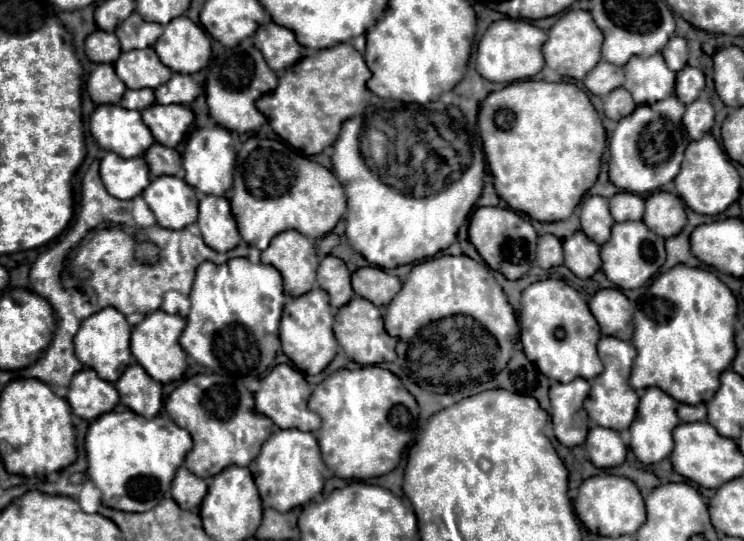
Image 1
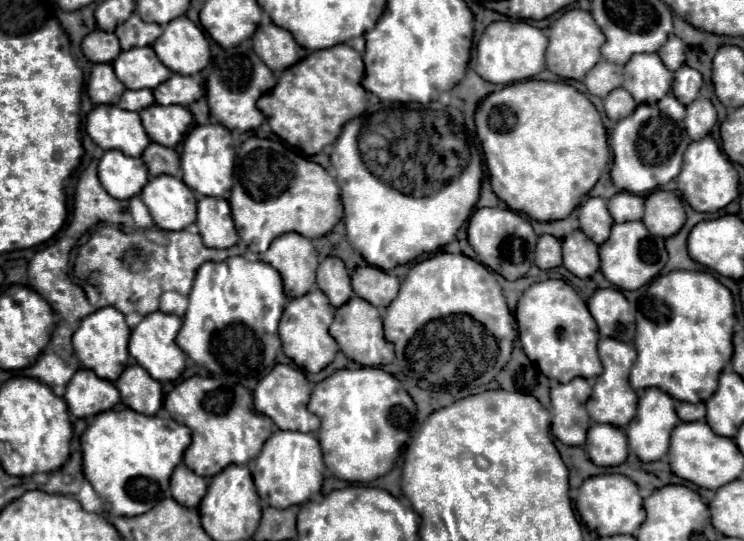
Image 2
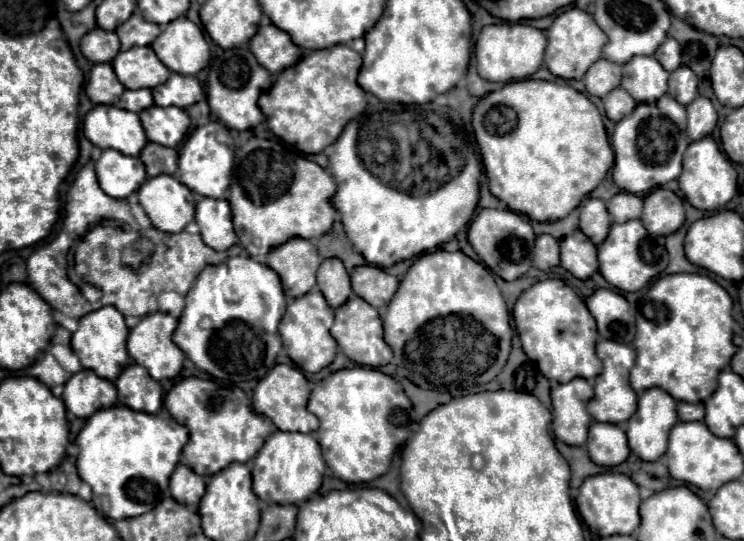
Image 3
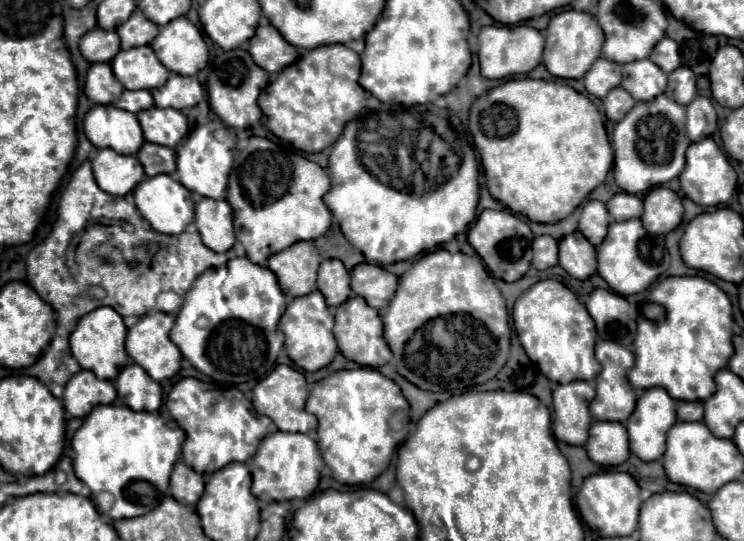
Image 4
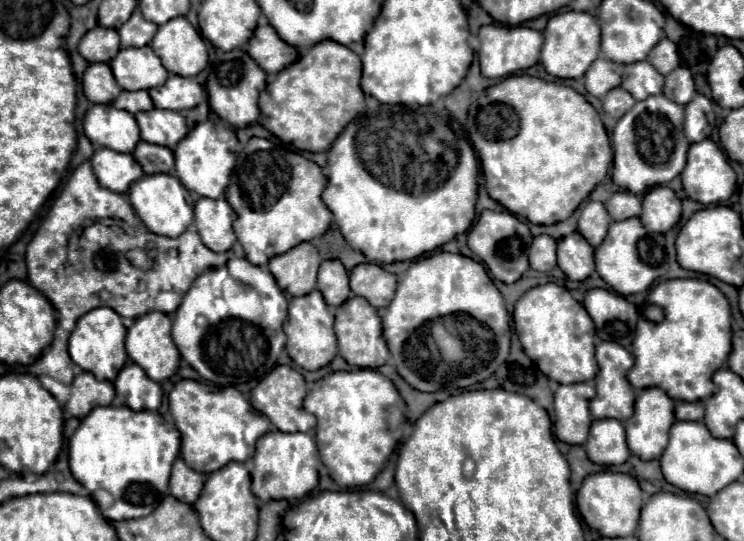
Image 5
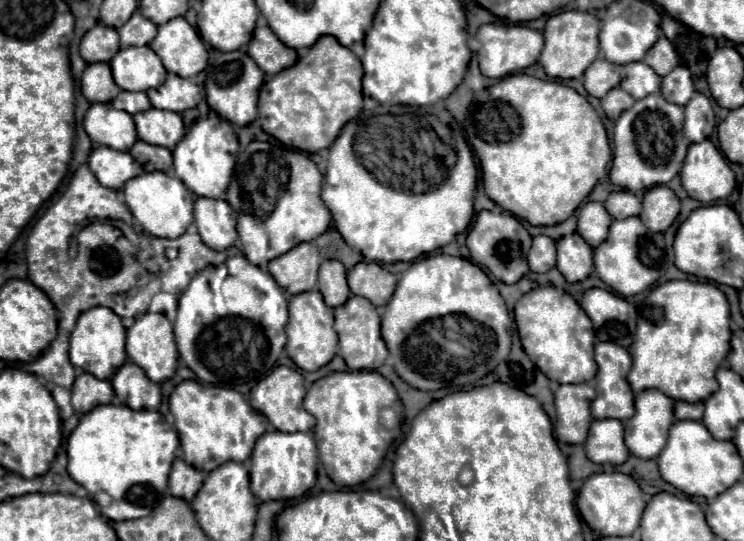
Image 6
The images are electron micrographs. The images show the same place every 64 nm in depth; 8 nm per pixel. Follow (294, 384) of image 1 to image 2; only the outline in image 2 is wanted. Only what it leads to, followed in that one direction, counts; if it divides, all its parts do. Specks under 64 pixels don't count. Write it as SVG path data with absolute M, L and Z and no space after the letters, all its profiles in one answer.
M276 364L270 374L266 374L256 390L254 390L254 408L260 414L266 414L274 420L280 430L300 430L300 432L316 432L320 428L320 418L308 412L306 404L310 398L310 384L300 368L290 364Z

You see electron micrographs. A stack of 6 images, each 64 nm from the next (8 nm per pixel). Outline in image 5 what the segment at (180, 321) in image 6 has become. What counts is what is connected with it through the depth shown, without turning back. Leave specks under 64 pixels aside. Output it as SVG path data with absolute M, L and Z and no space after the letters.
M232 258L226 266L210 268L192 282L190 290L184 294L182 304L176 310L172 324L172 340L176 340L182 358L204 380L216 382L218 386L238 386L240 382L260 380L276 366L276 358L284 350L286 335L283 323L287 316L287 308L286 296L282 294L270 272L260 270L246 258Z

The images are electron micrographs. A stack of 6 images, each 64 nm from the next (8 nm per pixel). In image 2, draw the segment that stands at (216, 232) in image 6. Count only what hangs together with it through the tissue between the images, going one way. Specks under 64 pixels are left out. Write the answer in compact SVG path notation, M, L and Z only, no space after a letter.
M210 196L200 198L196 224L208 248L230 248L238 242L230 206L224 198L210 198Z

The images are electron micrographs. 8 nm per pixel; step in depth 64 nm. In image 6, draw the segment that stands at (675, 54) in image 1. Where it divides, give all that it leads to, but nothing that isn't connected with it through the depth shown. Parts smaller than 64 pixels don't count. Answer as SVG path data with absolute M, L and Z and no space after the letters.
M660 36L660 40L648 50L648 56L644 56L644 62L658 74L666 76L674 66L678 66L678 56L666 36Z

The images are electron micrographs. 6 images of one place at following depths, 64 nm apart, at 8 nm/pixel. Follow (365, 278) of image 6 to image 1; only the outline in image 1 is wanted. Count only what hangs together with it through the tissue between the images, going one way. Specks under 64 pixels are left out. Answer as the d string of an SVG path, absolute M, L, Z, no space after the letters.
M366 266L358 268L352 274L352 288L358 296L370 300L376 306L386 306L392 302L392 298L400 292L400 280L398 276L386 274L382 268Z

